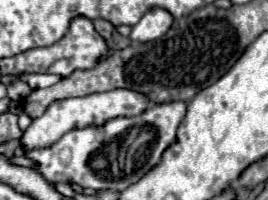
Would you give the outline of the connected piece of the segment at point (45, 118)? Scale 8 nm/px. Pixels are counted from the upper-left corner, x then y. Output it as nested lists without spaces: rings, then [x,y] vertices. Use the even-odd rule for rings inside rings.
[[[114,89],[114,91],[106,91],[106,93],[92,93],[92,95],[84,95],[84,97],[72,97],[72,99],[62,99],[62,101],[54,101],[46,113],[38,119],[32,119],[32,125],[22,133],[20,137],[20,145],[24,151],[32,151],[32,149],[48,149],[52,147],[56,141],[60,141],[60,137],[72,129],[84,129],[84,127],[98,127],[104,125],[110,119],[116,117],[134,117],[140,115],[146,109],[148,99],[140,93],[132,93],[130,89]]]

